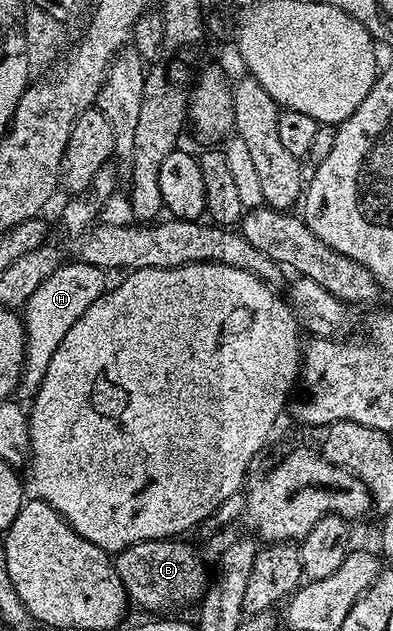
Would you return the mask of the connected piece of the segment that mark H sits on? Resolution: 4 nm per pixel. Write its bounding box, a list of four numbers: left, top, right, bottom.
[19,261,107,401]

